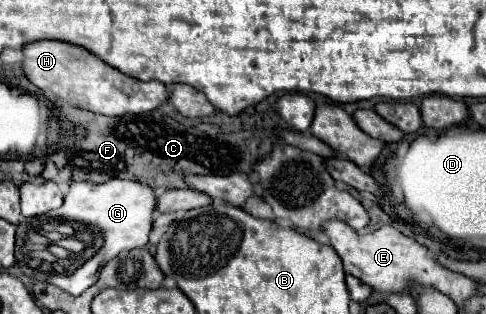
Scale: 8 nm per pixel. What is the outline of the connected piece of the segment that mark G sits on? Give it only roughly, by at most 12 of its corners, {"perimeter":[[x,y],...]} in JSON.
{"perimeter":[[130,179],[74,181],[48,217],[98,227],[74,273],[30,277],[80,295],[122,251],[144,247],[156,197]]}

